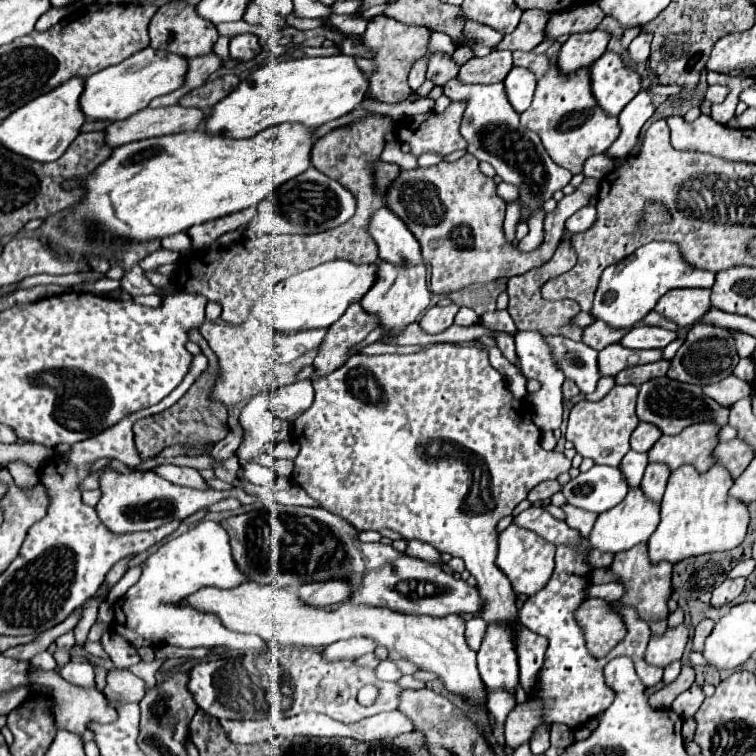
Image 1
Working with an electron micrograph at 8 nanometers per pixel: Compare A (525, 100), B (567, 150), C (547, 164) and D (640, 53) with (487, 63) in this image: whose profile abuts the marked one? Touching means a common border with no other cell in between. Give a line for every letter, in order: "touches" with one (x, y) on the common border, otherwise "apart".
A: touches (507, 74)
B: touches (512, 59)
C: touches (477, 83)
D: apart

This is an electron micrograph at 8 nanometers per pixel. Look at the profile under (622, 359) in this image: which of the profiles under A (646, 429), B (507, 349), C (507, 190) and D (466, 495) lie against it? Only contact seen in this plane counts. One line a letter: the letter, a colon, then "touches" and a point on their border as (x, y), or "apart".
A: apart
B: apart
C: apart
D: apart

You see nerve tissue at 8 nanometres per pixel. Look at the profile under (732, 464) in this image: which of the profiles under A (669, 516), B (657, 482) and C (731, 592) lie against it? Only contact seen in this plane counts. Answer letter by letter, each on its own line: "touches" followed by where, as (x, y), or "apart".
A: touches (724, 469)
B: apart
C: apart

